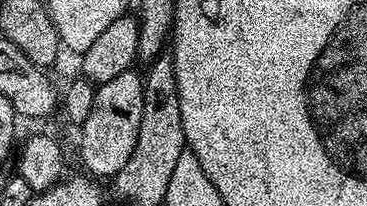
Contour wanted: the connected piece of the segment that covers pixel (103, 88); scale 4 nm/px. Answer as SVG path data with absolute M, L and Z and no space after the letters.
M132 68L113 76L113 80L98 83L93 108L84 120L79 134L79 158L83 161L82 169L96 179L114 179L129 156L133 156L133 144L137 144L137 128L141 124L143 107L143 79L140 71Z

